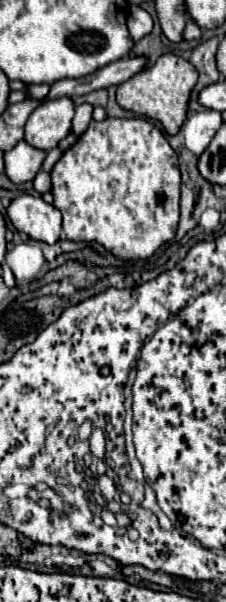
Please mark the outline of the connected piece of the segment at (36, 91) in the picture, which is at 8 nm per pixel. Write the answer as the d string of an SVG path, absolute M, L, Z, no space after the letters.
M28 84L26 86L26 96L32 98L32 100L42 100L42 98L48 96L48 90L50 90L48 84Z

